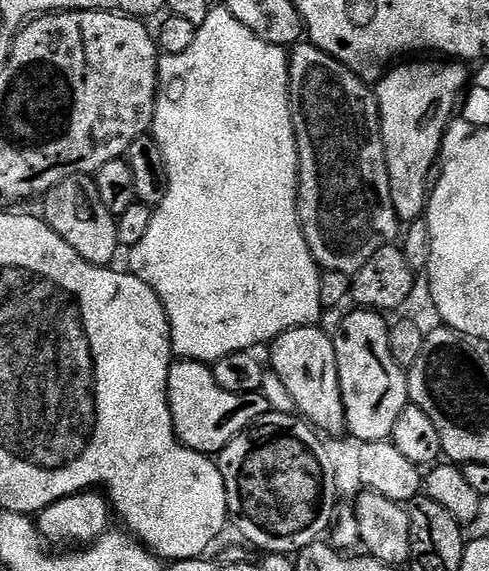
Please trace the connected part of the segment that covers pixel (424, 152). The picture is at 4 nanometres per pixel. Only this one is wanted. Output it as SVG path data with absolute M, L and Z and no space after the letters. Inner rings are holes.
M442 59L411 61L414 61L411 65L395 64L376 82L378 118L386 148L392 207L396 207L396 215L402 223L423 220L432 188L430 172L433 169L435 172L446 129L454 120L460 98L468 85L465 64L447 63Z

